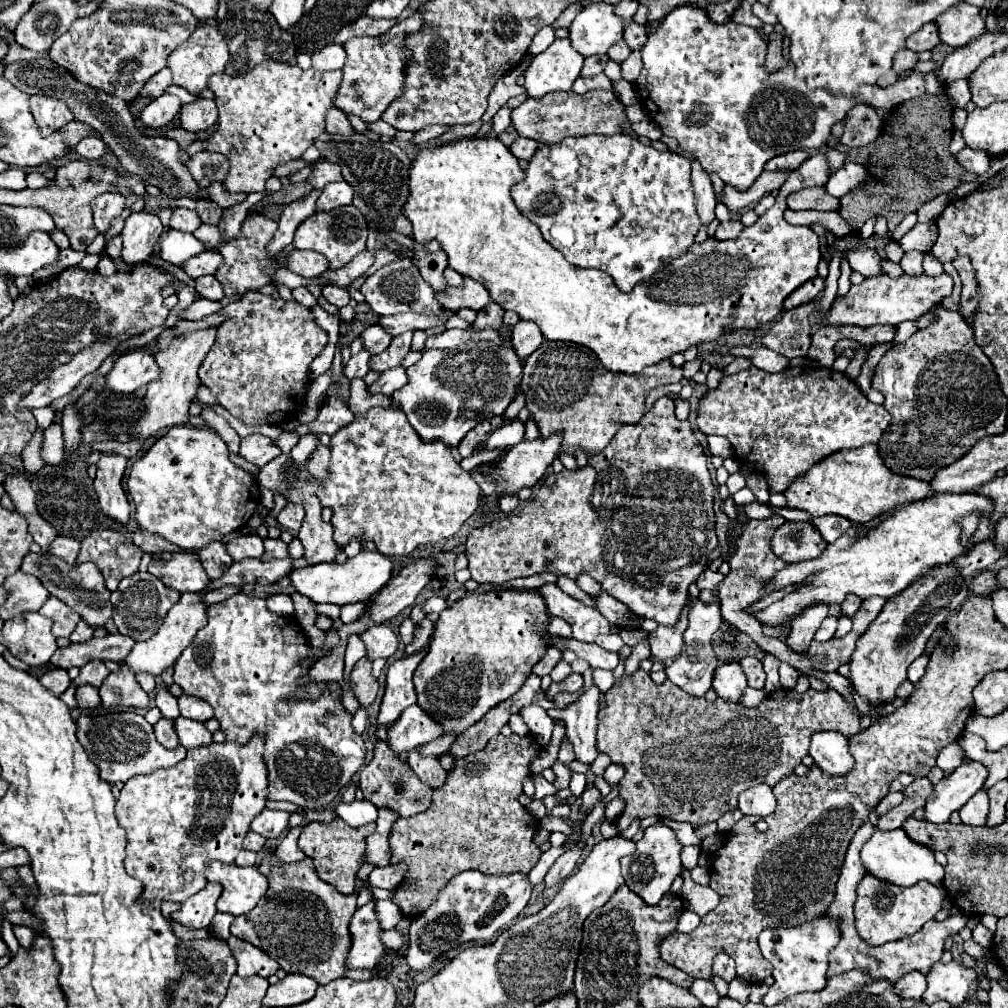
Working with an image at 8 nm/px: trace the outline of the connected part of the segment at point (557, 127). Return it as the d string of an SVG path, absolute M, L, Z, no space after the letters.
M589 90L585 94L569 92L551 92L543 98L527 98L521 106L511 112L511 120L519 136L537 140L539 144L559 144L567 136L589 136L605 134L615 136L631 128L631 120L625 114L625 104L619 100L615 90Z

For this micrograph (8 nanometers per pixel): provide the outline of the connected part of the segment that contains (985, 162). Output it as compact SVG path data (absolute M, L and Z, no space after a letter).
M965 146L959 154L957 154L957 162L967 170L973 172L977 176L987 174L991 170L991 158L979 150L971 150L969 146Z

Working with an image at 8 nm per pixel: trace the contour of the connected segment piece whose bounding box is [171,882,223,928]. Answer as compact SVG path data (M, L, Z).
M209 882L201 892L183 902L181 910L171 914L171 920L181 922L187 928L209 928L213 916L217 914L215 902L223 888L215 882Z

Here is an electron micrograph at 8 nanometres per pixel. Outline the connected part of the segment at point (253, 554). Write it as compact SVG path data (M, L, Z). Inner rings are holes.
M245 534L227 544L227 552L233 560L243 558L261 558L263 556L263 540L257 534Z

